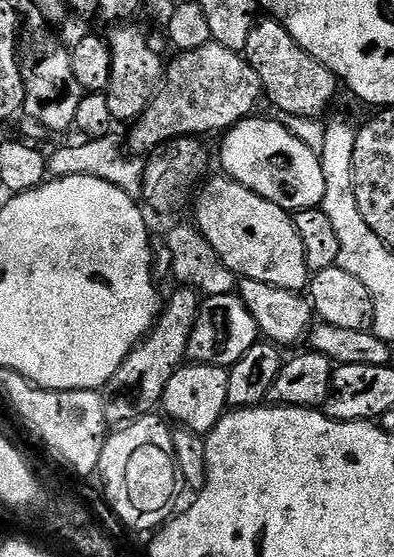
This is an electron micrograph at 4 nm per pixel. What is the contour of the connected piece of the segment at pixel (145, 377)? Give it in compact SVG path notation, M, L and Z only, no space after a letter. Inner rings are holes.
M177 290L179 291L170 299L164 300L152 331L133 348L123 365L115 369L111 381L103 388L103 417L110 428L124 427L126 423L133 423L139 417L154 414L167 389L167 381L171 381L177 368L186 362L189 338L193 332L195 317L201 308L201 299L195 290Z

